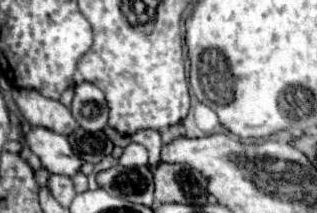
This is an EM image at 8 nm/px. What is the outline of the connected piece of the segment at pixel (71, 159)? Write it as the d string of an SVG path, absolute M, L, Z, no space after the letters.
M31 127L25 141L29 149L41 159L43 167L47 167L51 173L75 177L85 165L85 161L73 153L65 135L53 133L43 127Z

